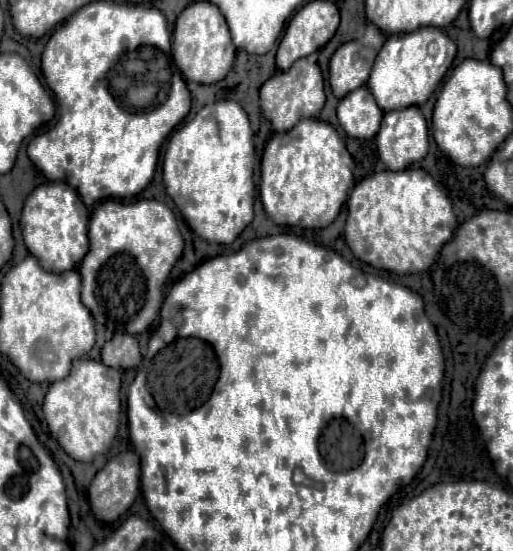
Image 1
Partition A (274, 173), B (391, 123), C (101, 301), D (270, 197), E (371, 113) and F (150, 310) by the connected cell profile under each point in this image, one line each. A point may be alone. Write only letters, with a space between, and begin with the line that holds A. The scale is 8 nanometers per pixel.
A D
B
C F
E

